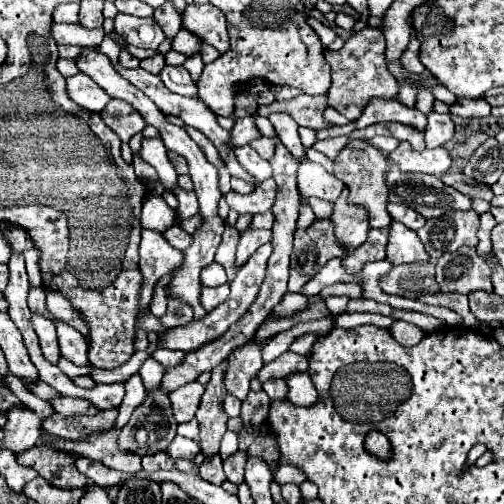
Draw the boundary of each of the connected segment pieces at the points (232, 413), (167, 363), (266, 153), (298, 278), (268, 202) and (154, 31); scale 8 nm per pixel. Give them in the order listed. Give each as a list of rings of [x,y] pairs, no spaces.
[[[227,394],[227,396],[225,396],[223,406],[225,406],[225,412],[227,412],[227,416],[229,416],[229,418],[237,418],[237,416],[239,416],[241,402],[237,402],[237,398],[233,398],[231,394]]]
[[[159,348],[159,350],[155,350],[151,356],[165,368],[165,370],[171,370],[173,366],[179,366],[181,362],[183,362],[183,358],[185,358],[185,350],[163,350],[163,348]]]
[[[257,138],[253,142],[249,142],[251,148],[257,150],[257,154],[263,158],[263,160],[269,160],[275,152],[275,142],[271,138]]]
[[[315,220],[309,228],[299,228],[295,232],[289,292],[301,292],[307,280],[313,278],[329,258],[341,258],[343,254],[345,250],[341,250],[333,236],[331,220]]]
[[[273,178],[257,184],[257,188],[247,194],[247,196],[237,196],[233,190],[225,194],[225,202],[229,204],[231,210],[239,212],[239,214],[259,214],[259,212],[267,212],[271,210],[273,202],[275,202],[275,182]]]
[[[127,14],[115,16],[115,32],[131,46],[137,48],[151,48],[155,50],[163,40],[161,28],[155,24],[153,18],[137,18]]]

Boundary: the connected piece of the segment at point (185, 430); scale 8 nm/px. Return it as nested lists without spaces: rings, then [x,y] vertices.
[[[193,418],[191,422],[187,422],[187,424],[179,424],[179,428],[177,428],[177,434],[181,434],[181,436],[187,436],[187,438],[191,438],[191,440],[199,440],[199,426],[197,426],[197,420]]]

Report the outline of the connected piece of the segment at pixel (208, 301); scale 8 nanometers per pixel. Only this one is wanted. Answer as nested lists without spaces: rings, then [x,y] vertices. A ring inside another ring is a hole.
[[[223,284],[219,288],[203,288],[201,292],[201,304],[205,310],[213,310],[213,306],[219,306],[227,300],[230,293],[229,284]]]

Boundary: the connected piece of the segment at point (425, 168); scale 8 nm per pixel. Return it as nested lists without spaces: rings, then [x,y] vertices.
[[[401,142],[391,154],[389,160],[393,160],[401,172],[423,172],[423,174],[435,174],[441,176],[451,166],[451,158],[445,148],[415,152],[409,142]]]

